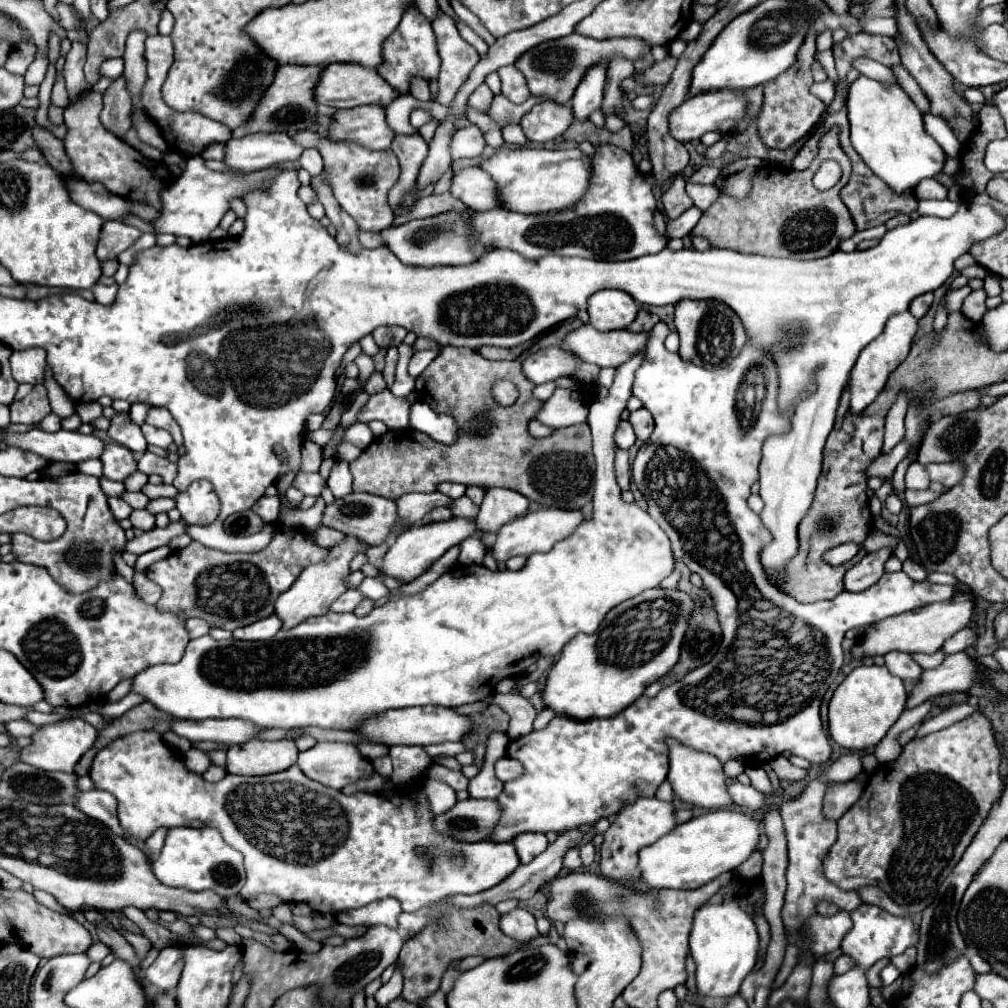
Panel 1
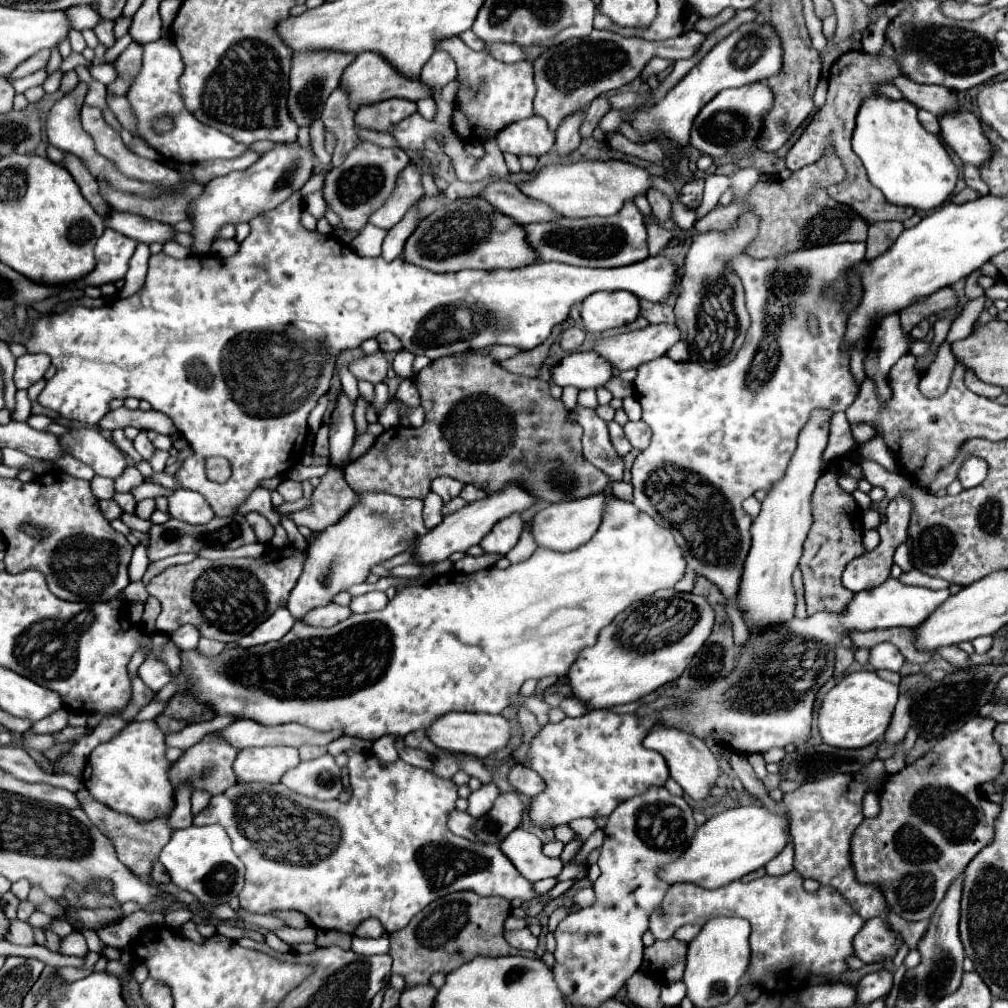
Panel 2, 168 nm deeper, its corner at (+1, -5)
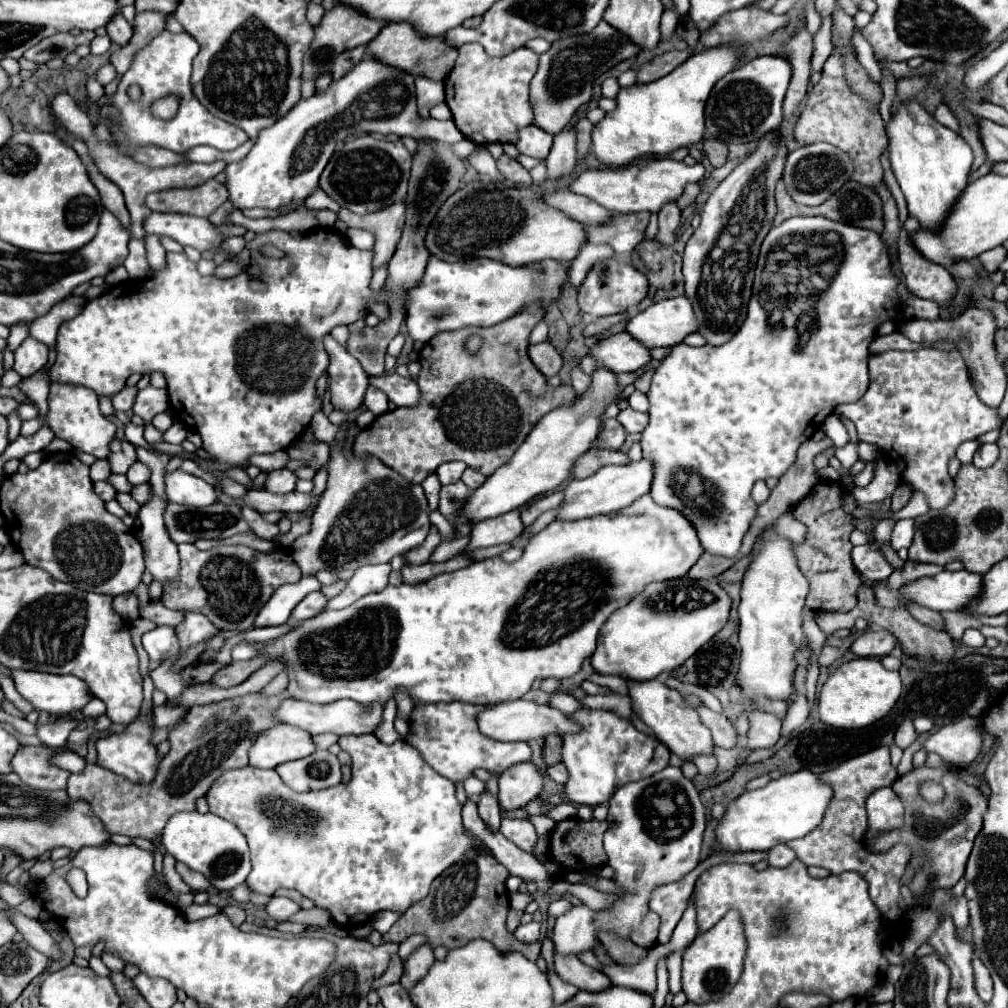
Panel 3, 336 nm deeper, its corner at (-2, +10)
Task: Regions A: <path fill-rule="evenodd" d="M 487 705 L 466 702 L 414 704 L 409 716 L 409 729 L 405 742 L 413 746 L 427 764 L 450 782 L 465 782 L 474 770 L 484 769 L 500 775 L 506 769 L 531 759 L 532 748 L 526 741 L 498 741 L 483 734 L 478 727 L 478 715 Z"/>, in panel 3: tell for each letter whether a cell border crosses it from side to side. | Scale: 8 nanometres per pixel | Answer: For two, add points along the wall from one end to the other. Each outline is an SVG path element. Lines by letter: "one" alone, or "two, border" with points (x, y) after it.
A: one

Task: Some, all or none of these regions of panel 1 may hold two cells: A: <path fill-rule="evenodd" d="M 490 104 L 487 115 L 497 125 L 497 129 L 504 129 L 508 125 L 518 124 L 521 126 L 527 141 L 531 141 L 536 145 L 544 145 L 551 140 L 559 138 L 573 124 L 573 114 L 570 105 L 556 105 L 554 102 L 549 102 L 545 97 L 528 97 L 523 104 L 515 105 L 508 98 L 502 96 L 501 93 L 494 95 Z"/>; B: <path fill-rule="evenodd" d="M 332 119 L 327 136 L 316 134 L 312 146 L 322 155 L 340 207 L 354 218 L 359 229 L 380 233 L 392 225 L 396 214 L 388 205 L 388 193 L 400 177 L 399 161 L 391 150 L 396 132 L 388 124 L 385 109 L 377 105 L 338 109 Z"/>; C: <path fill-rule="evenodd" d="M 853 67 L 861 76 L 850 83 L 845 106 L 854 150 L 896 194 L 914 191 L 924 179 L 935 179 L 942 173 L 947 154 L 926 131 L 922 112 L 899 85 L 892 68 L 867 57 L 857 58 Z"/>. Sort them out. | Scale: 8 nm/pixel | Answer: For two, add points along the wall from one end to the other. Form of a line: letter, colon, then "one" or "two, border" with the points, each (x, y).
A: two, border (545, 100), (537, 102), (520, 119), (519, 124)
B: two, border (326, 137), (334, 140), (353, 140), (370, 149), (390, 149)
C: two, border (861, 75), (863, 74), (871, 79), (884, 81), (888, 84), (898, 85)

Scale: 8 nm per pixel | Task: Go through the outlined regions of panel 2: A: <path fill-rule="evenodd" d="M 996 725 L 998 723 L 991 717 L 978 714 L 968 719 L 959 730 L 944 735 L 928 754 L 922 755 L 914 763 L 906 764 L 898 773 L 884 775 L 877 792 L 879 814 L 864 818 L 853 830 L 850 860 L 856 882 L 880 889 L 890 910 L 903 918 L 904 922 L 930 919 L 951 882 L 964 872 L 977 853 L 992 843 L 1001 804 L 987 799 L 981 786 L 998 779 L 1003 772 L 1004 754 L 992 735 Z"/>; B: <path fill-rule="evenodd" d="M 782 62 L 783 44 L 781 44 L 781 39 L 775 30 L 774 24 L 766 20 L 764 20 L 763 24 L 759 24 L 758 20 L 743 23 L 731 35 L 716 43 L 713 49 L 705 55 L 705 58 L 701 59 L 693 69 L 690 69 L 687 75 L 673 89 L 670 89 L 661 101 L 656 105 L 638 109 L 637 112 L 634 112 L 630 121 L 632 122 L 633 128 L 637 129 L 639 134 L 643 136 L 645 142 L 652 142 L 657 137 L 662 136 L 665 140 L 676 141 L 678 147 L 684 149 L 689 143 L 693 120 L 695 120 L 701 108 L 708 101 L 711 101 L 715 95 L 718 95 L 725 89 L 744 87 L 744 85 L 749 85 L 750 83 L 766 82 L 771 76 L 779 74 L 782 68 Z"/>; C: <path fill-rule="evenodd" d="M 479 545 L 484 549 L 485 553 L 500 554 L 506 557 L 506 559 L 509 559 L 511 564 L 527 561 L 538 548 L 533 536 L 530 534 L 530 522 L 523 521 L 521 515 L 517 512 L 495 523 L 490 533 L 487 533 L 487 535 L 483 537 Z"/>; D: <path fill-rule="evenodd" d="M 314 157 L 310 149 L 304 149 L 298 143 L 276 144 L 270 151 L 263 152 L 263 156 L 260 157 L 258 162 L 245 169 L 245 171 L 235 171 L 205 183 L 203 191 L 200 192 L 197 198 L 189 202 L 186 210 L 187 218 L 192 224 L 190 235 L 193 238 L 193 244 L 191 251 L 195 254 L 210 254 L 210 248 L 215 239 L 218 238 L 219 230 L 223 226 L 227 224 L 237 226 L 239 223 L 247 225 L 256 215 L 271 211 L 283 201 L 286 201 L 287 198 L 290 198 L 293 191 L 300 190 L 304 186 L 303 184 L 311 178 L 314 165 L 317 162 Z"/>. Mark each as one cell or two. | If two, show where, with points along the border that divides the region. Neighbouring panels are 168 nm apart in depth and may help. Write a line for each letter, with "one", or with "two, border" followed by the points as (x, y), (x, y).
A: one
B: one
C: two, border (526, 522), (523, 525), (519, 538), (503, 555)
D: one

